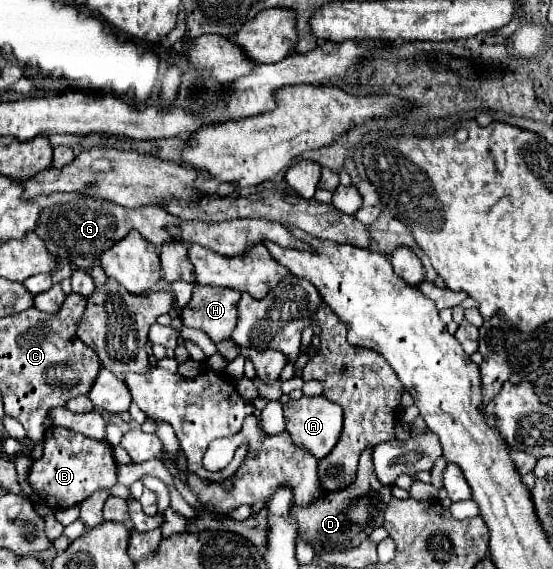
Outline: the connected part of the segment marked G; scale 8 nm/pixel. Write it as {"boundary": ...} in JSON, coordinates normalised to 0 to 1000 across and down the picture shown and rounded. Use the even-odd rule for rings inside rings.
{"boundary":[[[154,344],[143,351],[128,351],[121,359],[81,366],[63,408],[71,411],[71,418],[78,418],[92,450],[118,453],[136,471],[165,475],[172,460],[183,453],[183,446],[201,432],[208,432],[208,425],[222,422],[237,404],[248,404],[259,418],[266,418],[266,425],[273,425],[284,436],[291,436],[302,425],[320,425],[320,418],[302,401],[324,397],[324,390],[327,390],[324,383],[309,380],[295,366],[266,362],[259,369],[248,369],[248,366],[237,369],[237,366],[208,362],[204,355],[193,355],[193,351]]]}

